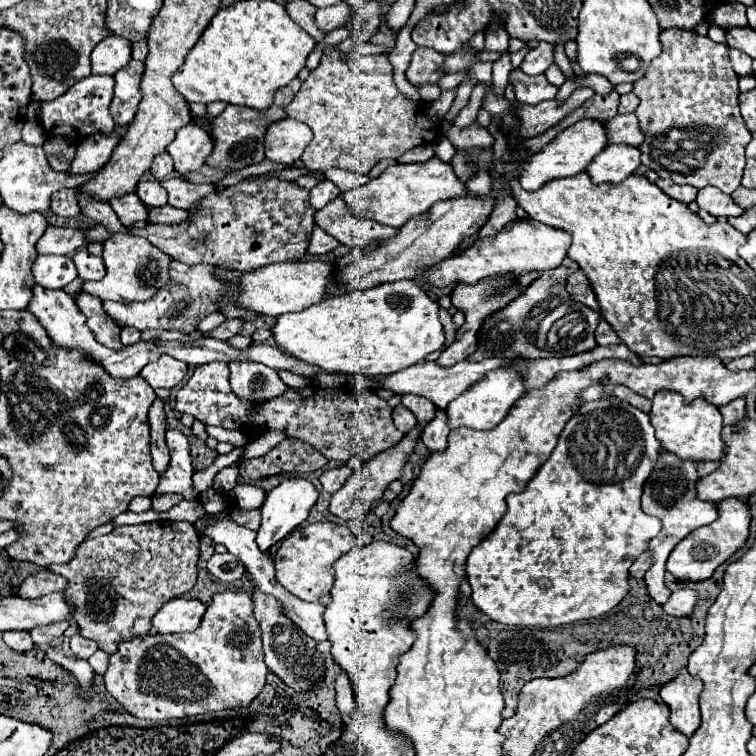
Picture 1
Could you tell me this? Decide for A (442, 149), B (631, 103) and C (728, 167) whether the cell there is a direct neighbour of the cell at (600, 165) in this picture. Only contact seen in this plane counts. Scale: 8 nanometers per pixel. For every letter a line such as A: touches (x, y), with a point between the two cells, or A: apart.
A: apart
B: apart
C: touches (640, 155)

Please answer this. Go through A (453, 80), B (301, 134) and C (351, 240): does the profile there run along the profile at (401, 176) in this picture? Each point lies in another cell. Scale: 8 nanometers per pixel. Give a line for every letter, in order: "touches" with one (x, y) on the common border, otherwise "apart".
A: apart
B: apart
C: touches (364, 218)

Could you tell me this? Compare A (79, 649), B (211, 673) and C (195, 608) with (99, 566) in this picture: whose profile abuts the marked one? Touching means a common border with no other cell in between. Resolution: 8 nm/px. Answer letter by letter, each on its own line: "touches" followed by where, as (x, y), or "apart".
A: touches (89, 639)
B: touches (128, 640)
C: touches (160, 608)

